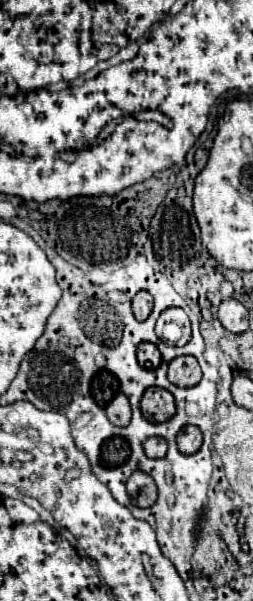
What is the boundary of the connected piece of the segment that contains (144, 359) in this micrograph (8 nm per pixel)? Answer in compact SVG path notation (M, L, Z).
M140 343L138 345L138 363L144 369L156 369L162 363L162 355L154 343Z

